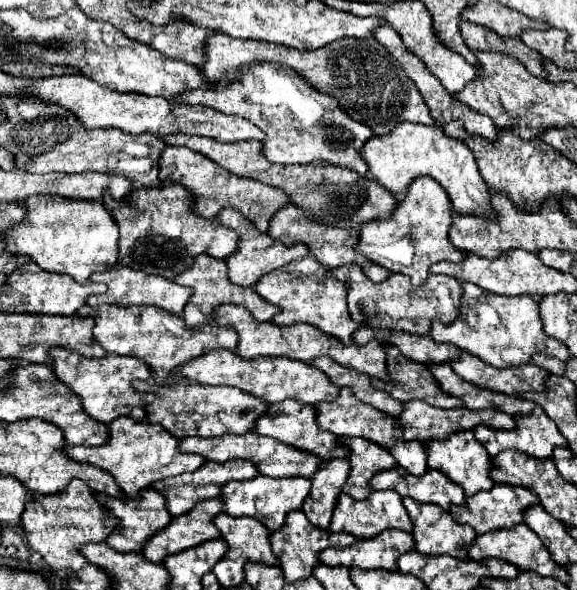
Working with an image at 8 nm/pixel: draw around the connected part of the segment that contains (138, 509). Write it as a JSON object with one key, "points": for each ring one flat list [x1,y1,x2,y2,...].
{"points":[[147,489,147,491,143,491,143,495,139,495,139,499,129,499,129,501,111,499,107,495,97,495,97,499,99,499,99,503,103,503,111,511,111,515,121,519,121,531,115,531,115,535,111,535,111,539,107,539,107,543,121,553,143,555,143,549,151,541,151,537,155,533,159,533,161,529,165,529,173,519,171,513,167,511,165,495,155,489]]}

